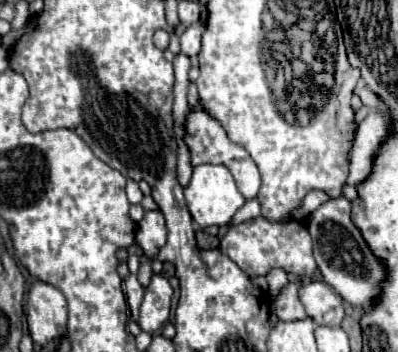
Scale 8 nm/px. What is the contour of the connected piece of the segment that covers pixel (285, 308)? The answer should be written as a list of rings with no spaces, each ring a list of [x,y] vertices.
[[[293,281],[291,287],[285,287],[283,295],[279,295],[279,299],[273,301],[273,311],[277,313],[277,317],[281,321],[299,321],[299,319],[305,319],[305,311],[303,311],[303,305],[299,303],[297,289],[299,289],[299,283]]]

